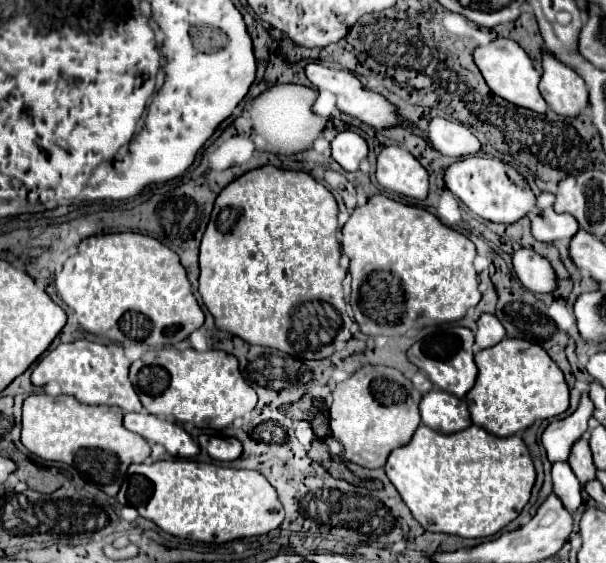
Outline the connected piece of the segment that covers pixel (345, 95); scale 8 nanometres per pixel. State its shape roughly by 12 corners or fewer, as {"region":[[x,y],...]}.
{"region":[[318,62],[306,76],[318,90],[338,96],[338,110],[370,128],[404,126],[398,108],[364,88],[348,70]]}

